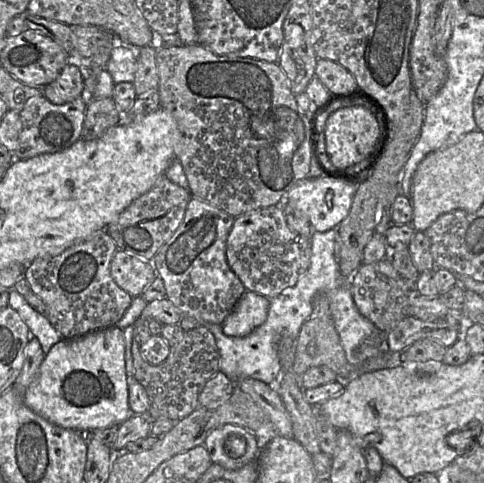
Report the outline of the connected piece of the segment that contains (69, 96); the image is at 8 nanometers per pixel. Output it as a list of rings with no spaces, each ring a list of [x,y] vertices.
[[[67,63],[58,77],[43,88],[44,96],[55,105],[71,102],[78,97],[87,97],[83,69]]]

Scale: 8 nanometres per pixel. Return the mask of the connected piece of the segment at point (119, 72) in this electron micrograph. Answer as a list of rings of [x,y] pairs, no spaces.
[[[118,43],[110,54],[106,70],[111,74],[115,84],[135,80],[139,47]]]

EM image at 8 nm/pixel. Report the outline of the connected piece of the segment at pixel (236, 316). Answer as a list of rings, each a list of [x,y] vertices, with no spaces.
[[[246,291],[222,325],[223,333],[230,337],[245,337],[262,325],[268,315],[270,299]]]

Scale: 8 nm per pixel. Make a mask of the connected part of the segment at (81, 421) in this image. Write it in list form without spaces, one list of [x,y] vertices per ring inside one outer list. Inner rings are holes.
[[[113,326],[80,337],[62,339],[54,344],[45,355],[36,378],[27,388],[24,402],[50,423],[73,430],[106,428],[129,419],[133,413],[128,400],[123,329]]]

